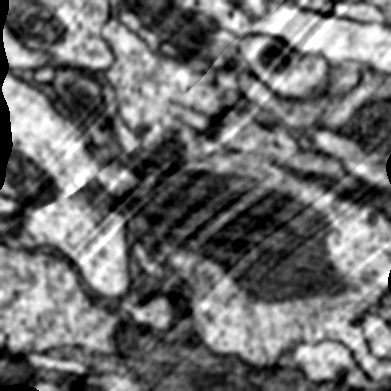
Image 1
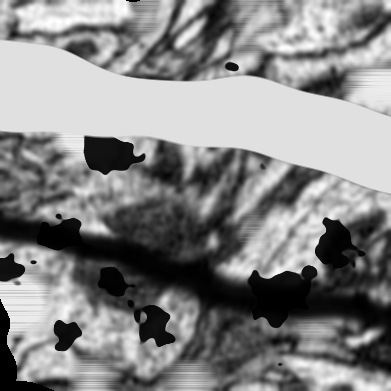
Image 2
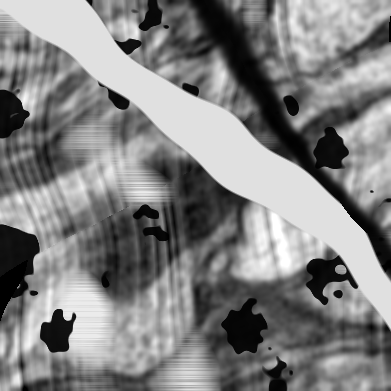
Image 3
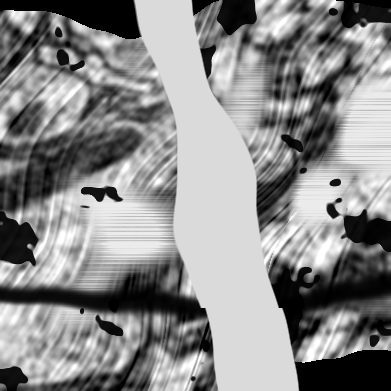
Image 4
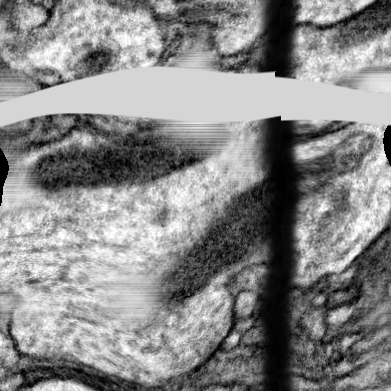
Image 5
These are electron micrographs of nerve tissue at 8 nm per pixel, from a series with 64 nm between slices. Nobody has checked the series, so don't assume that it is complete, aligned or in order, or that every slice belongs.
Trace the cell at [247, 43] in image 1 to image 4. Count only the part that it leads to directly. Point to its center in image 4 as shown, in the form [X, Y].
[25, 107]

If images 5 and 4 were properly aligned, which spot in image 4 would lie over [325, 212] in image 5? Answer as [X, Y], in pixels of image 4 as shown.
[375, 188]

